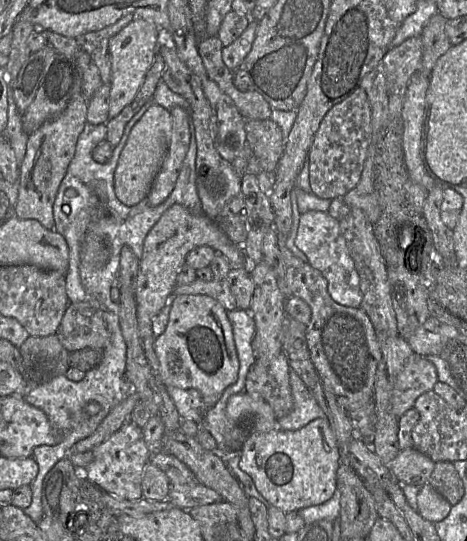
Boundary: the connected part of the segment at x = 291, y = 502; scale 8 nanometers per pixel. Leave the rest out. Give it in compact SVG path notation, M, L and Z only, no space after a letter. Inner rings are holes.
M326 417L295 431L251 432L240 450L240 468L252 478L258 492L284 513L327 502L337 488L339 465L339 446Z

